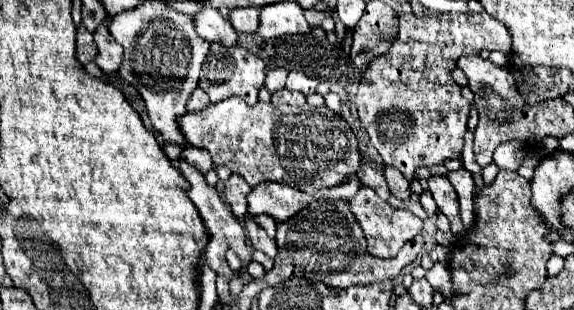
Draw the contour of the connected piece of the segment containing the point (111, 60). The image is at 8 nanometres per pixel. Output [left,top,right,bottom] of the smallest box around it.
[93,24,123,76]

